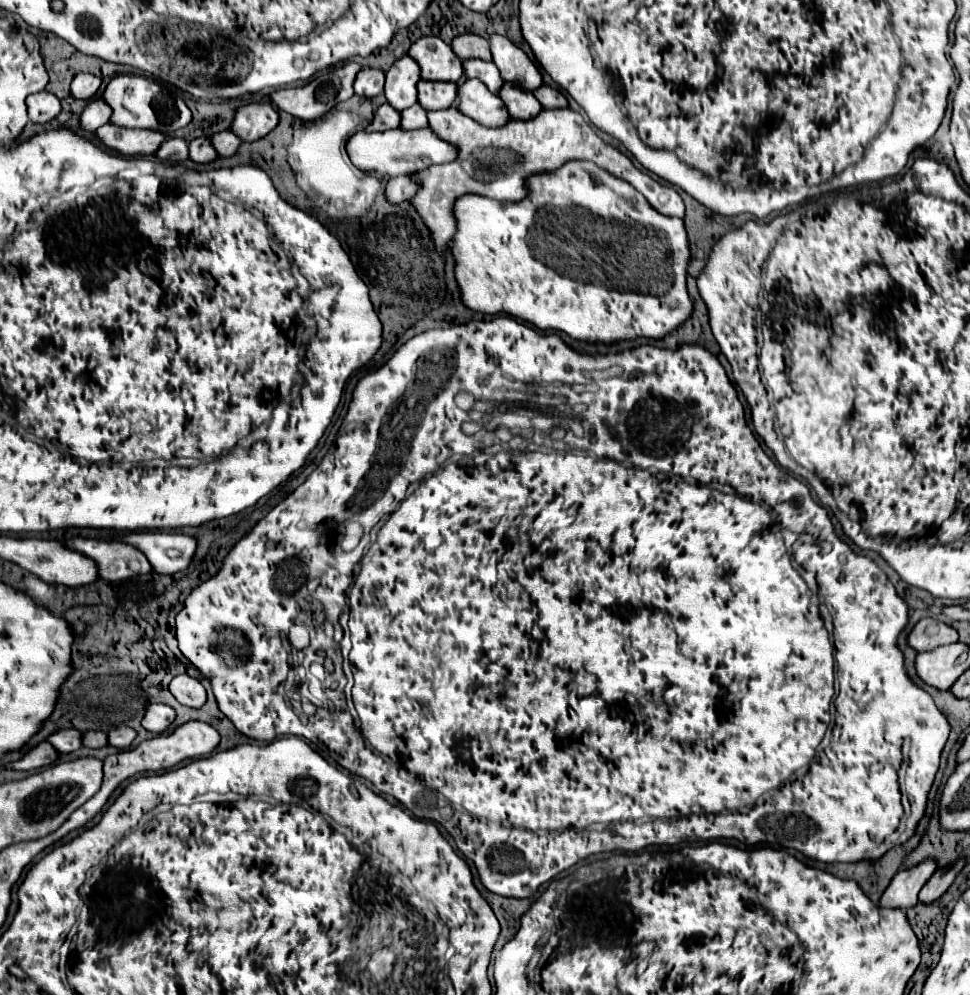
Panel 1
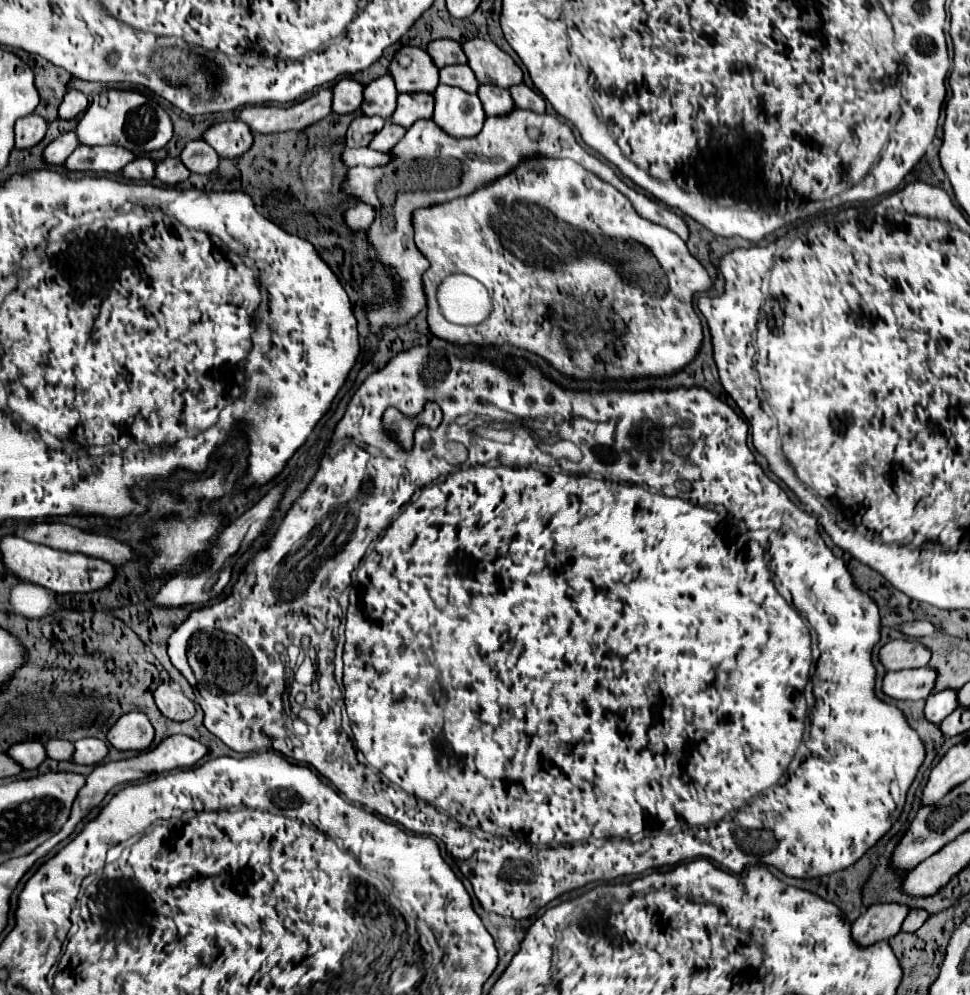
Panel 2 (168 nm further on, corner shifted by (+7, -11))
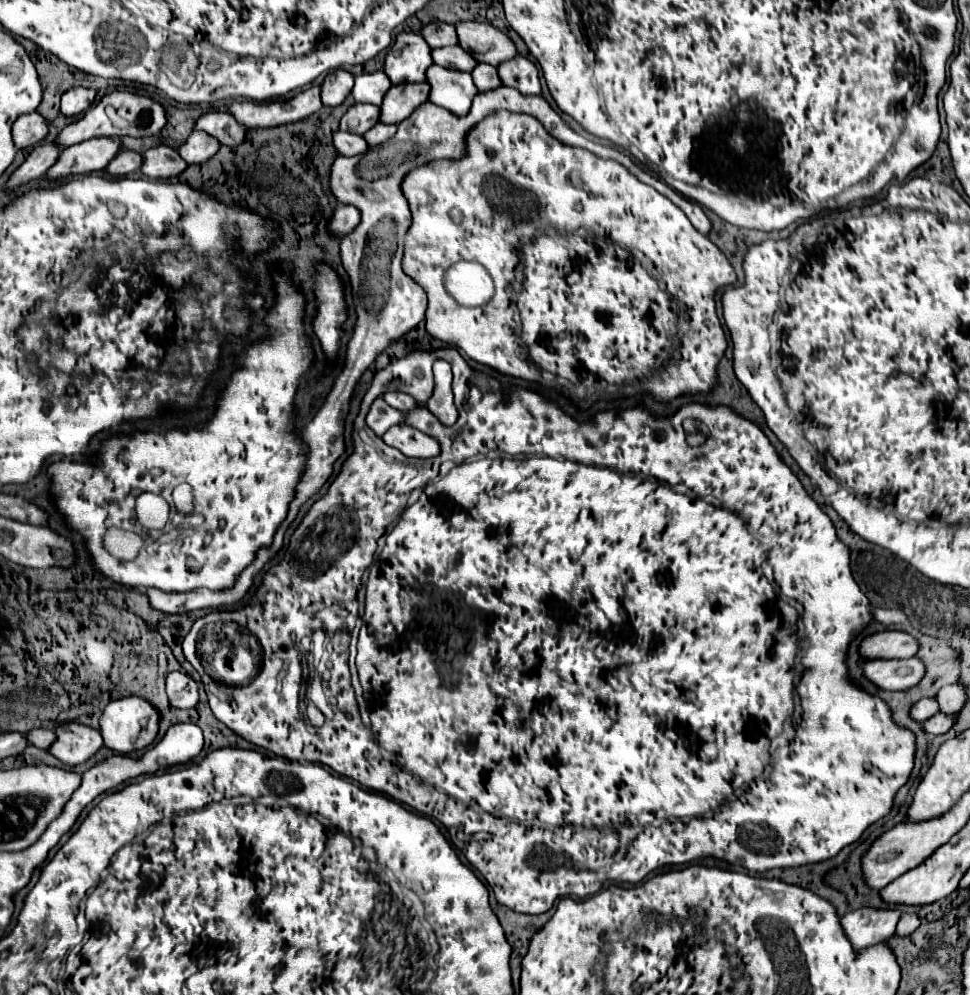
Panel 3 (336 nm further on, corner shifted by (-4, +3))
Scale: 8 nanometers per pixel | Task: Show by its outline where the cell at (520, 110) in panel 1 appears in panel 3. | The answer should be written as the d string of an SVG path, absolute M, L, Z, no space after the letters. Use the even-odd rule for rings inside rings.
M478 64L472 72L474 84L478 86L478 90L494 90L498 86L502 86L502 80L498 78L498 70L490 64Z

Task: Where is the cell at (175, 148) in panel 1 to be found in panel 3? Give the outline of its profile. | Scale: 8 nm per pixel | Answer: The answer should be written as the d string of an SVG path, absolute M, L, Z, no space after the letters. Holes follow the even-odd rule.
M122 150L116 154L116 158L106 166L106 172L112 176L128 176L132 172L138 172L144 164L144 156L134 150Z

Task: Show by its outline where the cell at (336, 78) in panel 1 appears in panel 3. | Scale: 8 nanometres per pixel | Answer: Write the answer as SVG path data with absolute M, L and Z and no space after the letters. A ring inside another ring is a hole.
M312 86L288 100L232 102L230 114L248 128L256 128L256 126L272 128L272 126L290 124L308 118L310 114L318 112L322 106L324 104L320 98L320 86Z

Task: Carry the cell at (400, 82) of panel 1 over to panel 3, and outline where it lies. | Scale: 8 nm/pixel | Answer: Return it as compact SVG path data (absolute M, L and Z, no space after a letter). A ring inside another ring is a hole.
M372 72L372 74L360 74L356 76L356 84L352 88L352 96L356 102L368 102L374 106L380 106L382 98L386 96L386 90L390 90L392 82L386 78L386 72Z

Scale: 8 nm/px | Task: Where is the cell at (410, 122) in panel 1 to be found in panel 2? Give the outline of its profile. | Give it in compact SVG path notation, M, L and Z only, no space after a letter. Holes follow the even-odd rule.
M387 122L387 124L383 126L383 130L375 134L375 138L371 140L369 148L377 150L377 152L387 152L387 150L391 150L391 148L403 138L405 132L407 132L405 128L399 128L399 126L395 126L395 124Z

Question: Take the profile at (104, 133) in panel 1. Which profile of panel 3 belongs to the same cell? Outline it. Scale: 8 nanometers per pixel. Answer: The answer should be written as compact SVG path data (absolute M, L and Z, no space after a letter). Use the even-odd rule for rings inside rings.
M90 138L82 144L74 144L62 150L58 162L48 170L48 178L62 178L68 174L88 174L92 170L104 170L110 160L122 150L122 142L114 138Z

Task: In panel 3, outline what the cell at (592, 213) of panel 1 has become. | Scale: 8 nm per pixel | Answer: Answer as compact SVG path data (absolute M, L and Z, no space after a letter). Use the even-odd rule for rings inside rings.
M500 112L494 116L488 116L484 122L480 122L470 134L468 134L468 156L462 160L436 160L430 162L426 166L420 166L416 170L412 170L404 182L402 182L402 192L410 202L410 210L412 210L412 226L406 234L406 256L404 256L404 272L410 274L428 294L428 310L426 310L426 330L430 332L432 338L444 340L446 344L460 348L468 358L492 366L494 370L502 372L502 374L510 374L516 378L526 378L526 380L540 380L540 374L536 372L536 368L540 370L548 370L554 376L564 376L566 380L570 380L574 386L578 384L586 384L586 386L604 386L606 384L622 384L622 382L630 382L630 380L638 380L638 378L650 378L654 374L654 380L650 380L648 386L650 392L654 394L656 400L660 402L670 402L672 398L680 396L680 394L696 394L696 392L710 392L712 386L716 384L716 366L726 350L726 336L724 336L723 327L720 326L720 320L716 316L716 304L714 304L714 292L718 286L726 286L736 282L736 274L730 266L730 262L726 260L726 256L708 240L708 236L700 234L694 226L690 226L688 218L684 216L682 210L678 210L678 206L674 206L670 200L666 200L660 192L656 192L652 186L642 184L638 178L634 178L622 164L614 162L614 160L602 160L596 154L582 150L582 148L574 148L568 144L558 142L552 134L548 134L548 130L534 118L534 116L526 116L526 114L510 114L510 112ZM502 178L506 182L512 182L514 186L518 186L516 190L510 188L502 188ZM556 206L564 206L564 208L576 208L578 212L590 212L590 208L596 208L596 218L600 222L596 234L588 234L586 230L576 230L574 234L538 234L530 244L524 244L524 236L528 234L524 226L528 226L530 222L536 222L536 210L544 210L544 208L556 208ZM460 260L474 260L480 262L482 266L486 266L486 270L492 274L495 284L495 294L492 296L492 302L480 308L466 308L454 302L452 296L446 296L446 290L442 290L442 278L446 274L446 270L460 262ZM646 274L650 274L660 288L646 288ZM524 282L524 290L520 290L520 294L514 290L516 284ZM676 304L680 304L684 308L684 312L688 314L688 330L682 336L680 348L676 350L676 358L670 358L670 342L672 336L678 332L676 326ZM518 310L520 316L520 326L516 327L516 322L510 322L509 319L515 315Z

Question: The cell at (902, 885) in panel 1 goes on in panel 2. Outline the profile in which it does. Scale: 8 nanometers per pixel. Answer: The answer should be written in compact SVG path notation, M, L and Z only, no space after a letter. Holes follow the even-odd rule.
M873 904L851 924L851 938L859 946L889 940L899 934L907 912L909 908L899 904Z

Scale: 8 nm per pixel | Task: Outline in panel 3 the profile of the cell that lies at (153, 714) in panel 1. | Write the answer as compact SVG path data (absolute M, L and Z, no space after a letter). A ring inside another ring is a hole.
M126 696L120 700L114 700L106 706L102 718L100 718L100 732L104 738L104 746L112 748L118 754L128 754L132 750L142 750L150 746L158 734L158 722L160 714L158 710L146 702L140 696Z

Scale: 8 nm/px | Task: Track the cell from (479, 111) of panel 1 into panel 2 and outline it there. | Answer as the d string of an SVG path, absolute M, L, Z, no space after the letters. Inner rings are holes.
M439 84L433 92L435 112L433 122L443 128L449 136L465 138L475 136L479 128L483 128L485 112L479 104L477 94L463 92L453 86Z

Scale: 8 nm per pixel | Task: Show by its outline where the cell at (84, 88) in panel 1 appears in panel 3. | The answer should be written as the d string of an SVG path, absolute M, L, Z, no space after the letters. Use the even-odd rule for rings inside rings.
M70 88L64 96L62 96L62 114L64 116L78 116L84 114L96 100L96 90L92 88Z

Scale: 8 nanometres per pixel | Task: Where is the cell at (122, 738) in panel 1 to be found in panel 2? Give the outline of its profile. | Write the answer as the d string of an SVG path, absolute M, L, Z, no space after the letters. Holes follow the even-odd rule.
M83 738L83 740L73 742L73 746L75 746L75 752L71 756L73 764L97 764L109 752L107 742L97 740L97 738Z

